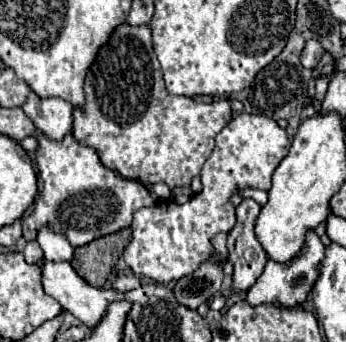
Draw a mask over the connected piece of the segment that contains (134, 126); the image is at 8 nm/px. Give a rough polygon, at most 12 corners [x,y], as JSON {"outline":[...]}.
{"outline":[[121,24],[73,136],[145,186],[191,186],[229,99],[171,96],[151,28]]}

